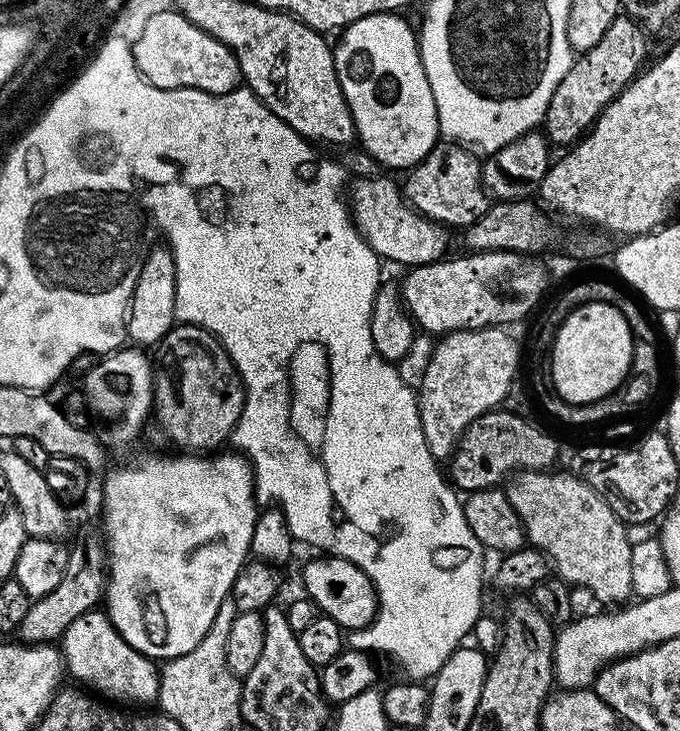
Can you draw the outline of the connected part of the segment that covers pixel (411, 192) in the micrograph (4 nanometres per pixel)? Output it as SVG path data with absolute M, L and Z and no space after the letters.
M440 142L426 154L421 164L407 173L408 181L403 181L405 200L426 218L437 224L463 230L473 224L482 214L486 214L490 197L482 179L482 164L465 145L455 142Z

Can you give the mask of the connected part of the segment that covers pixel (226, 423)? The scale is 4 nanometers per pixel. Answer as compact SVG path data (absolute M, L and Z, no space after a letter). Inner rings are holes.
M177 323L173 326L163 338L161 338L158 345L158 351L160 351L160 364L158 360L158 367L154 372L154 379L152 381L152 411L150 413L151 419L156 420L156 428L160 431L160 436L168 444L173 444L173 449L179 450L184 454L208 454L213 450L219 449L223 440L227 441L234 429L236 429L236 423L241 414L244 413L244 384L240 380L238 370L234 366L232 359L226 354L226 350L220 345L219 340L216 337L209 334L204 328L199 328L193 324Z

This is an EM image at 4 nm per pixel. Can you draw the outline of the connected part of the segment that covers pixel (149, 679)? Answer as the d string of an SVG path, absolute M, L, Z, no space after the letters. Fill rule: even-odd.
M86 610L82 615L76 616L74 622L67 627L60 639L61 655L64 658L65 669L70 676L74 676L81 685L94 691L103 699L116 702L138 702L140 706L146 706L148 702L153 703L159 692L160 670L157 663L149 656L144 656L134 650L129 644L117 634L116 628L110 622L105 611Z

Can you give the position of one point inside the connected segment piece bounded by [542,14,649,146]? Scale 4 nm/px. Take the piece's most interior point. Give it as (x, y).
(597, 76)

